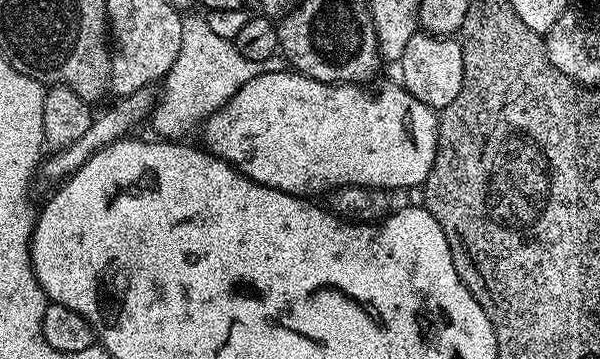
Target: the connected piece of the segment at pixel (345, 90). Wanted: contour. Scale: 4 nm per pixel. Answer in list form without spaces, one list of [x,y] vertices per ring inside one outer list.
[[[263,71],[255,79],[248,81],[243,88],[237,90],[237,94],[222,106],[216,109],[205,122],[204,148],[216,157],[223,158],[231,167],[235,167],[242,177],[250,177],[255,185],[266,185],[271,191],[279,193],[292,193],[294,195],[308,195],[316,189],[328,190],[330,187],[348,187],[350,185],[366,185],[376,189],[394,191],[393,189],[413,189],[424,186],[427,175],[431,171],[431,163],[435,159],[437,150],[437,119],[438,114],[427,103],[421,103],[415,99],[400,84],[385,85],[378,93],[368,93],[361,89],[357,83],[330,83],[327,81],[316,81],[303,73],[286,71],[284,73],[270,73]]]

